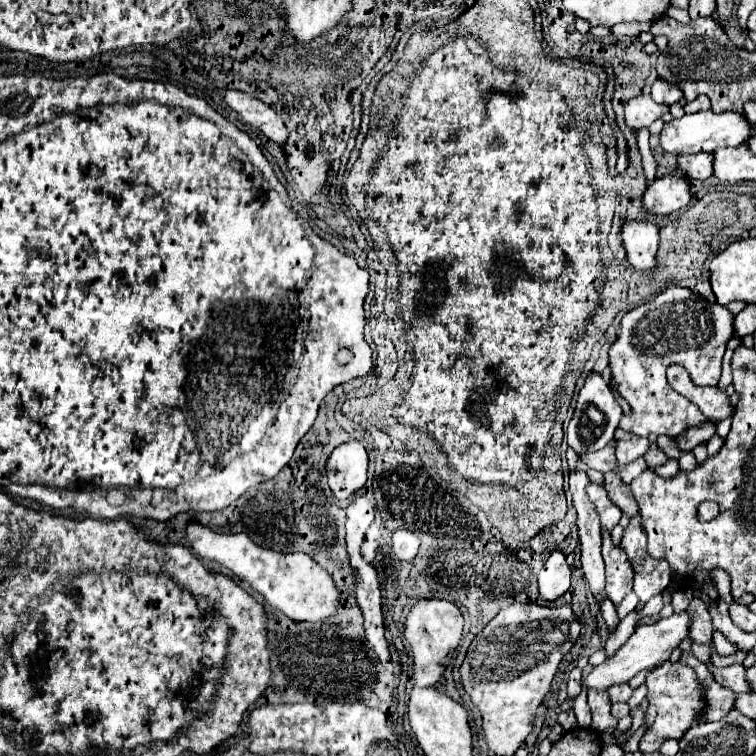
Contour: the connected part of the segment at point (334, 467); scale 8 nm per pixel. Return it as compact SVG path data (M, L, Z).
M346 442L334 448L326 464L328 484L338 500L348 500L360 492L368 478L368 452L358 442Z

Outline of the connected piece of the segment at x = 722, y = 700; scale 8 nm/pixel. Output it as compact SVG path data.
M684 652L680 662L688 664L690 668L696 670L698 674L698 680L706 686L706 710L702 714L702 720L706 722L712 722L712 720L722 720L728 716L728 712L734 708L734 702L736 702L736 694L730 692L728 688L722 688L714 682L712 674L708 672L708 668L696 660L696 656L692 652Z

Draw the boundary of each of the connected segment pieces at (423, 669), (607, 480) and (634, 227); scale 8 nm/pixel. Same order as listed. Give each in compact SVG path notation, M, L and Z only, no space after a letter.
M420 600L408 614L406 618L406 630L404 636L414 652L414 684L420 688L430 688L434 686L446 666L448 666L448 658L450 654L456 650L456 646L460 644L462 638L462 628L464 628L464 618L462 612L458 610L458 606L454 606L448 600Z
M606 472L604 474L604 488L610 496L610 500L630 518L638 512L638 504L630 492L630 486L622 482L622 478L616 472Z
M626 220L622 226L626 258L636 270L652 270L658 250L658 226L646 220Z

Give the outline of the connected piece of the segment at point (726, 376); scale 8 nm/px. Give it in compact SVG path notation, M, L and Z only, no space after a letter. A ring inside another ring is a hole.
M728 350L724 354L724 370L722 370L722 378L720 378L720 388L726 388L732 382L732 372L730 372L730 358L732 358L732 350Z

